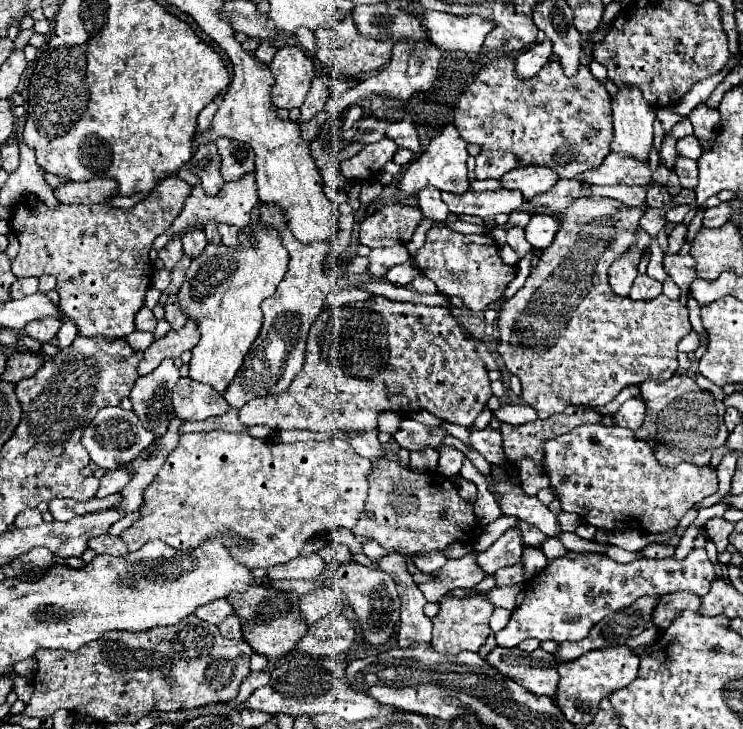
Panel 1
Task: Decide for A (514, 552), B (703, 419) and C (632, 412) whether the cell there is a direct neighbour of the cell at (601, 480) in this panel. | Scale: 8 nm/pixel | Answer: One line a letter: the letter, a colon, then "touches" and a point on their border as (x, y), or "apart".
A: apart
B: touches (662, 462)
C: touches (625, 427)

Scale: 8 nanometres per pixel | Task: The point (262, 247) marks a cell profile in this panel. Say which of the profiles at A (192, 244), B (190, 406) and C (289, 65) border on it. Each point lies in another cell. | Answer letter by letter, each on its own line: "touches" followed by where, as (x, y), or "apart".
A: touches (201, 252)
B: touches (205, 384)
C: apart

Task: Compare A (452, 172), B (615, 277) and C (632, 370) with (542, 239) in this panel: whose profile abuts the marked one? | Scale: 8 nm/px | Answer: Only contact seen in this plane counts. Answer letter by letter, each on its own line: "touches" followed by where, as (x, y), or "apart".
A: apart
B: apart
C: touches (556, 232)

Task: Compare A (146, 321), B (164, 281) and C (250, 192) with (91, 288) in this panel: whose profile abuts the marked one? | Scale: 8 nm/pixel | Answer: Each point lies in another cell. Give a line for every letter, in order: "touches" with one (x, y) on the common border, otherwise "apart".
A: touches (135, 317)
B: touches (151, 277)
C: touches (174, 220)

